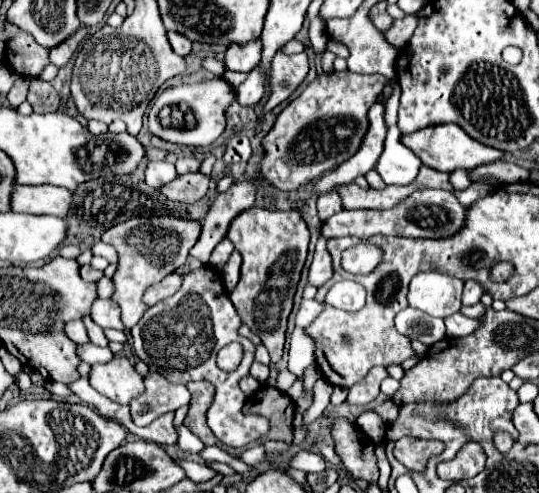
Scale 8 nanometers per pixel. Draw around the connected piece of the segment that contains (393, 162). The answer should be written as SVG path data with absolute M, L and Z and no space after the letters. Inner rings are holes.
M392 78L392 96L384 108L384 120L388 126L388 134L386 134L386 142L384 142L384 152L378 158L378 164L374 166L374 170L380 174L380 178L386 184L406 186L416 178L422 162L414 152L410 152L404 144L400 144L402 132L396 126L398 98L400 98L400 88L398 88L396 78Z

